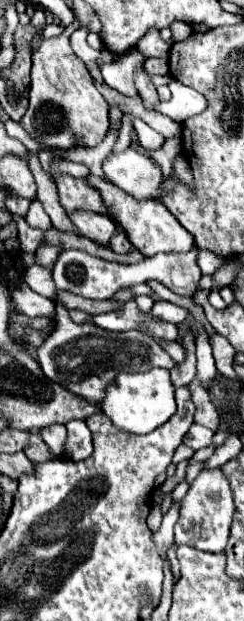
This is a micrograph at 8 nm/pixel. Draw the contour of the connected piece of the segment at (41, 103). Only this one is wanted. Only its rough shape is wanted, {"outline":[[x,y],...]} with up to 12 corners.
{"outline":[[74,21],[32,55],[20,125],[40,143],[96,147],[108,103],[72,51]]}

